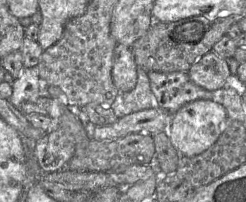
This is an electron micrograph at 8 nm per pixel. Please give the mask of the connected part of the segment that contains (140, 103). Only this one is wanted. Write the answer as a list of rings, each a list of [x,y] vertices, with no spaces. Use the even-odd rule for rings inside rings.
[[[138,67],[135,88],[129,92],[119,92],[112,104],[112,108],[115,114],[120,117],[127,113],[134,113],[153,107],[157,107],[157,104],[151,91],[147,72]]]

